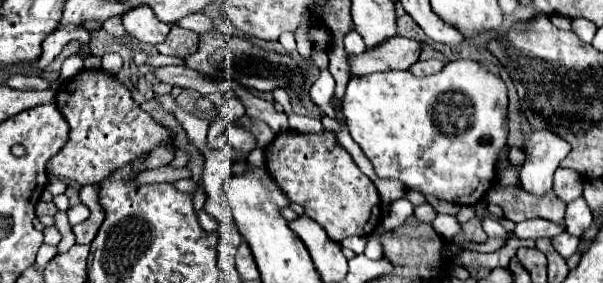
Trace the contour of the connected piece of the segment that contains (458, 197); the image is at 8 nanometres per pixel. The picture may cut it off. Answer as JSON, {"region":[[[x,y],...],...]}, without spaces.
{"region":[[[473,60],[447,62],[437,74],[417,78],[407,72],[379,72],[349,80],[341,110],[353,140],[361,146],[379,178],[395,178],[407,190],[473,206],[481,202],[497,178],[497,154],[507,142],[507,88],[503,80]]]}

